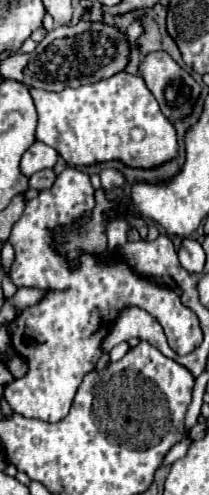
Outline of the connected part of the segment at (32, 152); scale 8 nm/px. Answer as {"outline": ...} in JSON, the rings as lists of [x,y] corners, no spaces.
{"outline":[[[36,141],[24,155],[22,155],[22,161],[20,161],[20,173],[24,173],[24,177],[32,177],[34,173],[42,171],[42,169],[52,169],[56,165],[56,159],[58,159],[58,153]]]}

